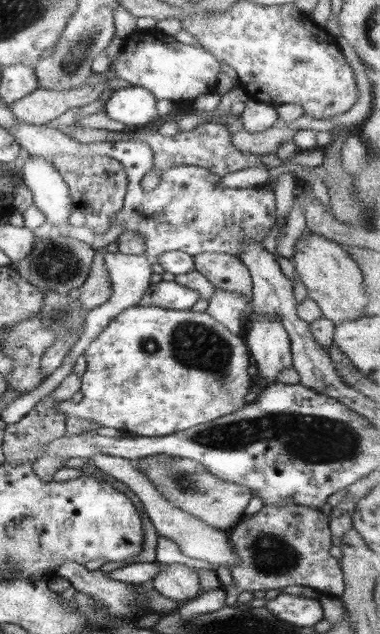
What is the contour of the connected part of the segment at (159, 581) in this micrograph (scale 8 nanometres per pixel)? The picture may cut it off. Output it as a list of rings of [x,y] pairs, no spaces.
[[[164,564],[166,567],[150,581],[150,585],[162,596],[179,603],[194,600],[203,591],[200,579],[191,568],[184,564]]]

